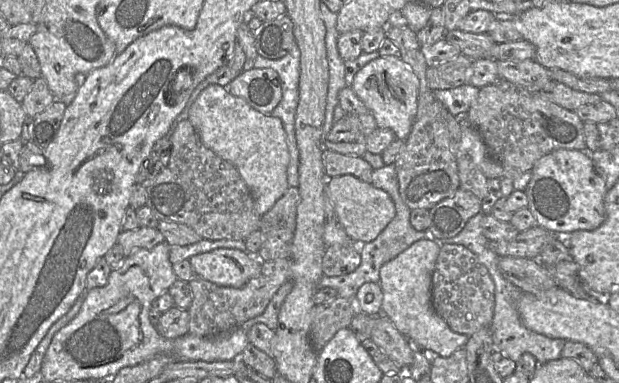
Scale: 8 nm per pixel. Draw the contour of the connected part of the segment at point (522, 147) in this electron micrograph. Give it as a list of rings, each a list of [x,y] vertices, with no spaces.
[[[495,84],[479,88],[478,98],[466,113],[466,120],[478,131],[491,156],[502,165],[504,179],[515,180],[531,171],[539,159],[555,150],[586,150],[584,122],[574,111],[537,96],[504,91]]]

